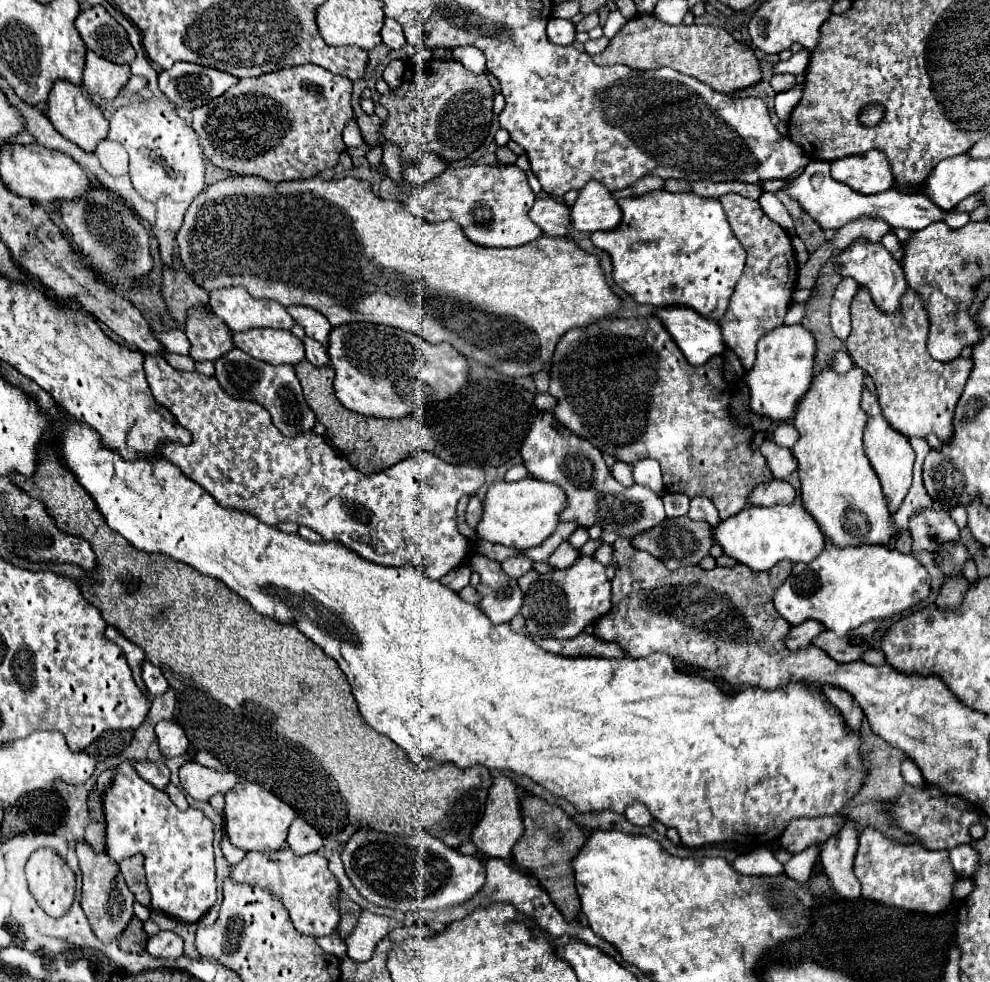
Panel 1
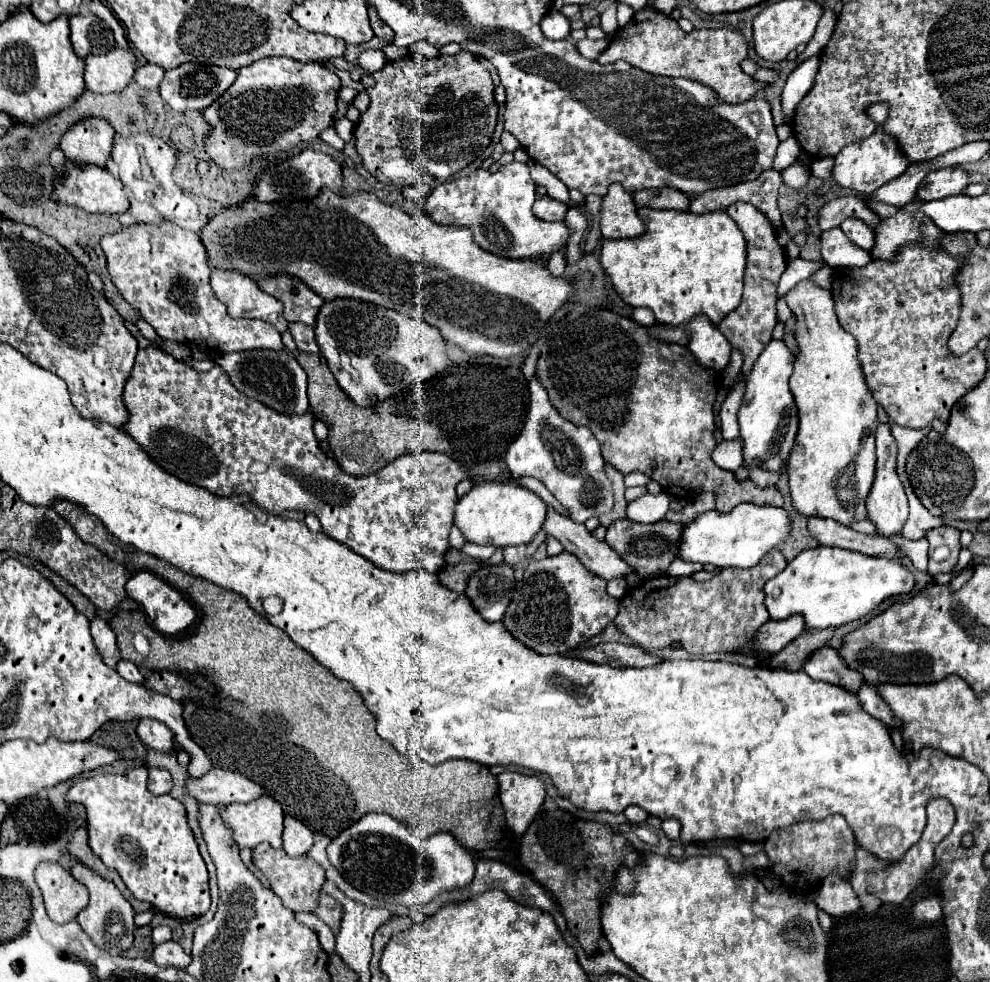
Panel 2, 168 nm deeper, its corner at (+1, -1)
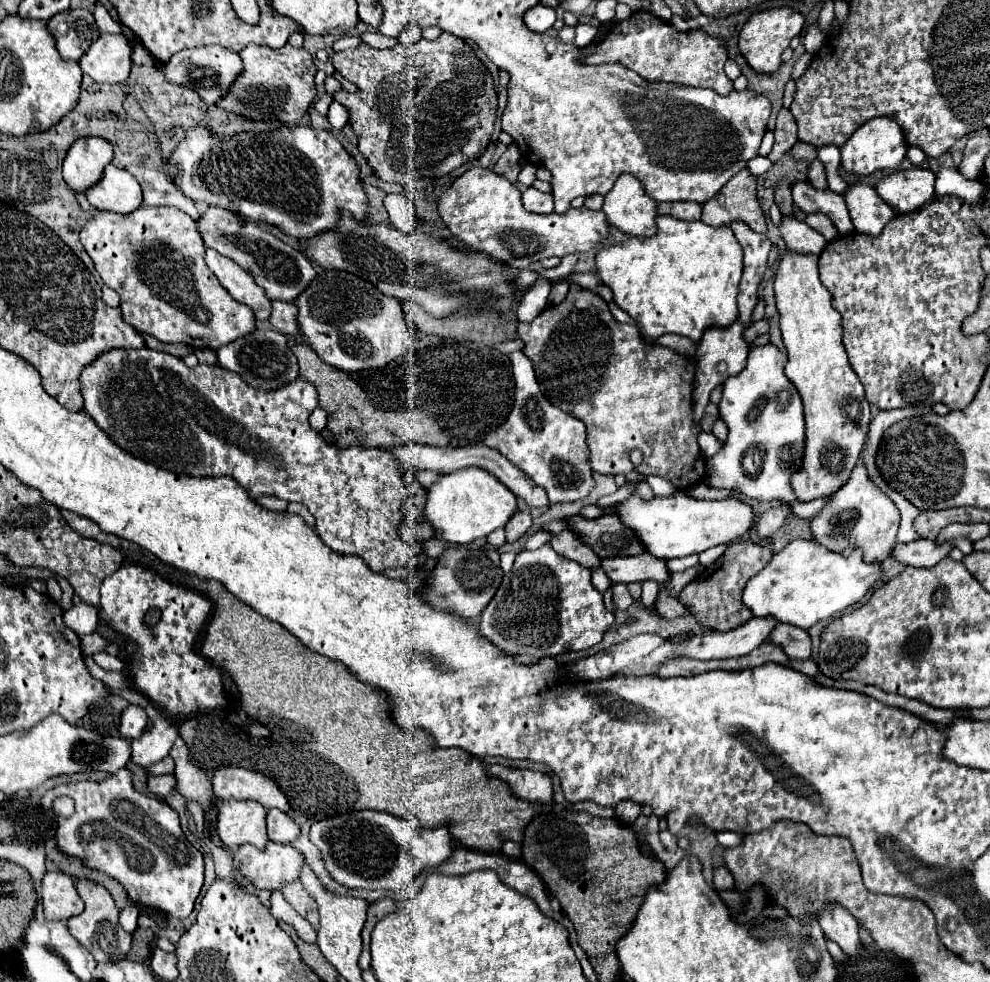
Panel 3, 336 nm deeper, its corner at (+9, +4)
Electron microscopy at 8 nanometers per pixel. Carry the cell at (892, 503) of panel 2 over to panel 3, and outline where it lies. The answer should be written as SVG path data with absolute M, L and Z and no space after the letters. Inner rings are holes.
M863 461L855 465L849 475L849 481L827 497L825 507L811 519L813 539L835 553L851 553L853 549L863 551L865 563L881 563L891 557L895 547L895 535L899 527L899 511L893 501L881 493L875 483L867 477Z

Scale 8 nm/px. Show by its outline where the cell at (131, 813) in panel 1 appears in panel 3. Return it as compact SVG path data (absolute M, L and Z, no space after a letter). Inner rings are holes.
M127 769L117 771L115 775L111 775L101 783L79 781L79 783L59 785L41 797L43 809L51 811L51 803L63 795L75 801L75 813L71 817L57 817L55 845L59 847L59 851L63 851L63 855L77 857L83 861L83 865L117 879L127 891L129 899L137 905L161 909L177 919L189 917L205 879L203 855L187 841L185 833L179 827L179 815L175 813L175 809L171 809L161 799L151 799L147 795L137 793L131 785L131 773Z

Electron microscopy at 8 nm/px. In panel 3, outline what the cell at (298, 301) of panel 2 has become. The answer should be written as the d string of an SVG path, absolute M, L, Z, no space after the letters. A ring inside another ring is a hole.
M207 207L199 217L199 233L207 247L215 249L217 253L233 259L239 267L249 271L259 287L265 289L265 295L283 301L295 301L297 295L313 281L315 269L311 261L291 245L283 243L281 239L273 237L271 233L263 231L255 223L247 223L237 213L219 207Z

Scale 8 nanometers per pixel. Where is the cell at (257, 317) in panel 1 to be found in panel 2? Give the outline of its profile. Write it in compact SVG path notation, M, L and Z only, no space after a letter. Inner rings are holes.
M213 270L211 286L215 296L225 304L229 316L257 318L269 322L279 332L287 330L289 322L283 318L283 304L273 296L263 294L251 278L239 272Z

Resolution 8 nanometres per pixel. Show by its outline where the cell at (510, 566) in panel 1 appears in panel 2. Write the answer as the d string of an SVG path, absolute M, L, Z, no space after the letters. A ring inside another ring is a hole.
M541 530L541 532L535 536L533 542L523 544L523 546L511 546L511 548L505 548L505 550L503 550L505 564L515 566L515 564L521 564L523 560L529 560L529 558L535 554L535 550L539 548L539 544L541 544L543 540L545 540L545 532Z

